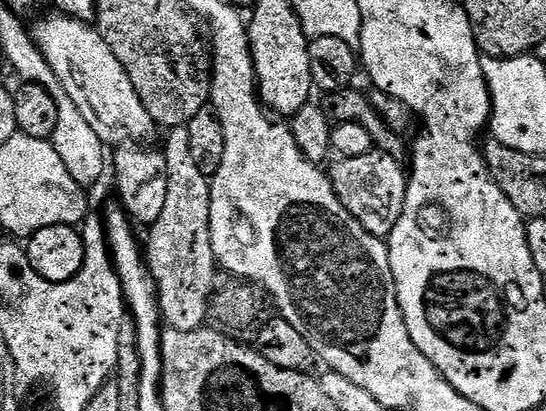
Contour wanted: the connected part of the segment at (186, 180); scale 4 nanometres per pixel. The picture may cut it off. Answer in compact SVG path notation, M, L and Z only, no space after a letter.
M187 125L173 126L162 145L166 160L166 205L162 216L147 231L146 261L156 285L156 299L160 301L160 317L170 330L190 332L199 330L209 321L208 304L218 281L218 267L214 248L210 244L210 196L212 184L194 164L190 153L190 132Z

